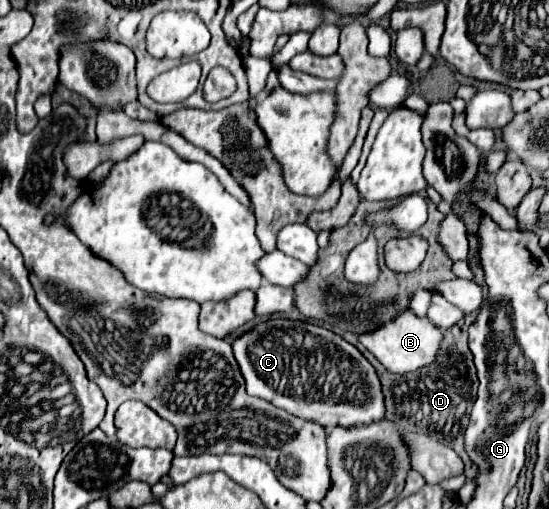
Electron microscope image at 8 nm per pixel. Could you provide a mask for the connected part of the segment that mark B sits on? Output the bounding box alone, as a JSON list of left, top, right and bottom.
[359,310,441,374]

